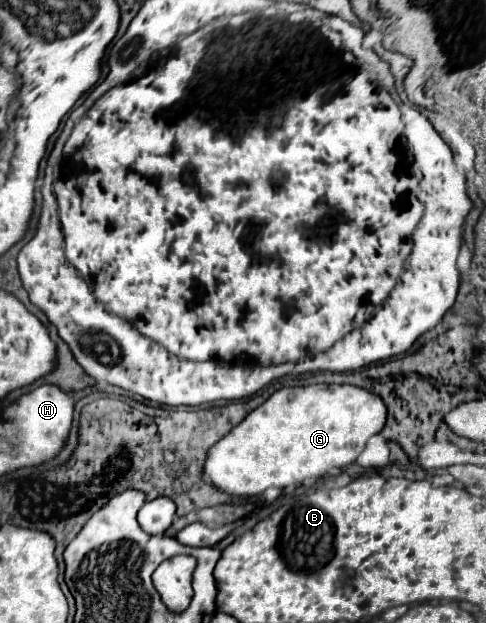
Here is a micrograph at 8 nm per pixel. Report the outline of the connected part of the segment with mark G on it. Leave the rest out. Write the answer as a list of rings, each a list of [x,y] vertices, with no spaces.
[[[314,384],[304,388],[276,390],[262,406],[252,410],[230,434],[210,446],[204,462],[204,478],[212,486],[218,486],[224,494],[250,498],[262,494],[266,488],[286,488],[302,484],[304,480],[322,478],[332,468],[344,468],[352,464],[366,448],[370,436],[378,434],[386,422],[386,406],[382,398],[348,384]]]

